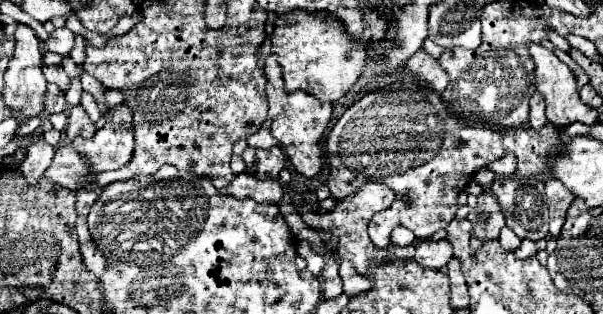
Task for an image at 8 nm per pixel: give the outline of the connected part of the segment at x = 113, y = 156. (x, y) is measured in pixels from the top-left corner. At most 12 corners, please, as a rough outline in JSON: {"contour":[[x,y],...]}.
{"contour":[[110,109],[92,139],[72,147],[94,173],[124,167],[134,151],[132,109]]}

